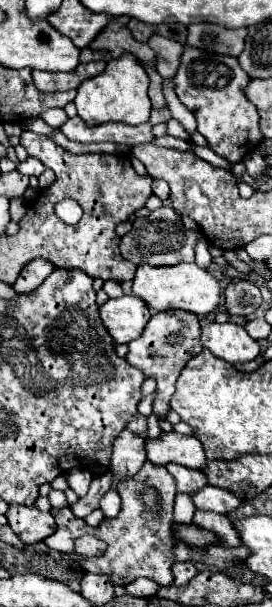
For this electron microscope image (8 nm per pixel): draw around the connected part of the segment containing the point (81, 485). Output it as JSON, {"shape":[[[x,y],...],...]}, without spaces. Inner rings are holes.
{"shape":[[[73,468],[73,470],[69,470],[69,472],[65,474],[65,478],[67,478],[71,490],[73,490],[77,496],[81,496],[81,498],[87,494],[89,484],[91,484],[91,480],[93,480],[91,472],[85,470],[85,468]]]}

